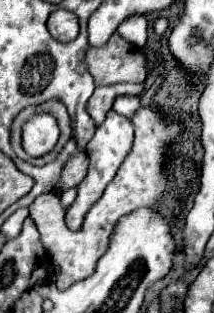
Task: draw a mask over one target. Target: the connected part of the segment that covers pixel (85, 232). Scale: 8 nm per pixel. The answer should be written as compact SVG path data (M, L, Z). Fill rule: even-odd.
M151 107L137 109L137 113L133 115L133 127L135 127L135 145L133 145L131 153L125 157L115 179L107 185L103 197L89 209L89 213L83 221L83 227L79 231L69 231L65 227L63 207L55 193L39 195L29 207L31 219L35 221L37 231L39 231L39 239L43 243L50 261L59 267L55 282L59 290L66 290L75 281L85 279L95 271L95 263L107 249L109 235L121 215L129 213L131 209L159 205L161 195L169 191L167 179L161 173L161 163L165 157L165 147L167 147L167 143L171 143L177 137L179 127L169 127L169 123L163 123L159 119L159 115L155 113L155 109L151 109Z

